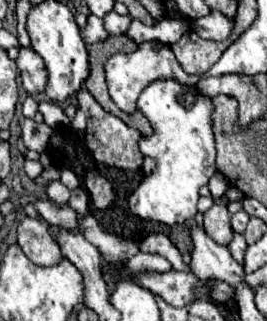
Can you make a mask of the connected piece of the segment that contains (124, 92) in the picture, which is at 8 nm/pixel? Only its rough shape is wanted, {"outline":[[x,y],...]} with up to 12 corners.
{"outline":[[141,43],[105,63],[109,95],[133,113],[155,79],[195,85],[169,45]]}

